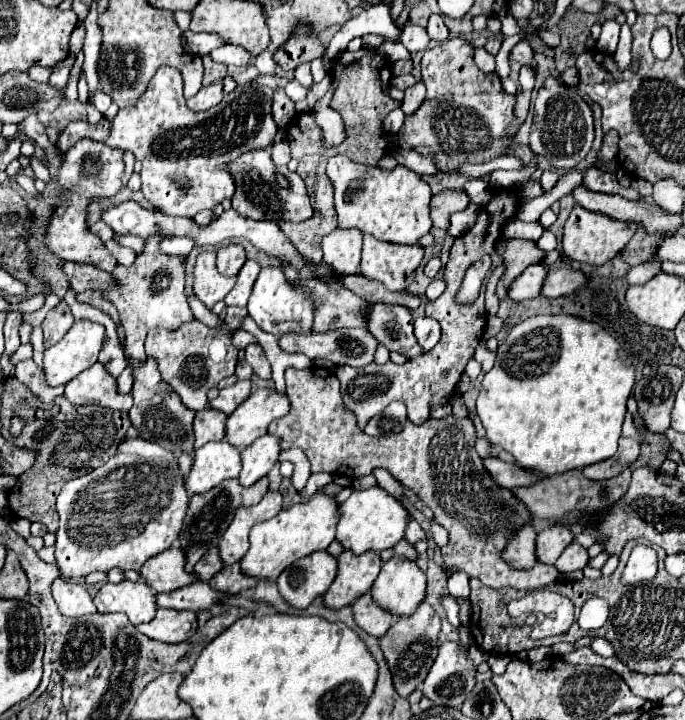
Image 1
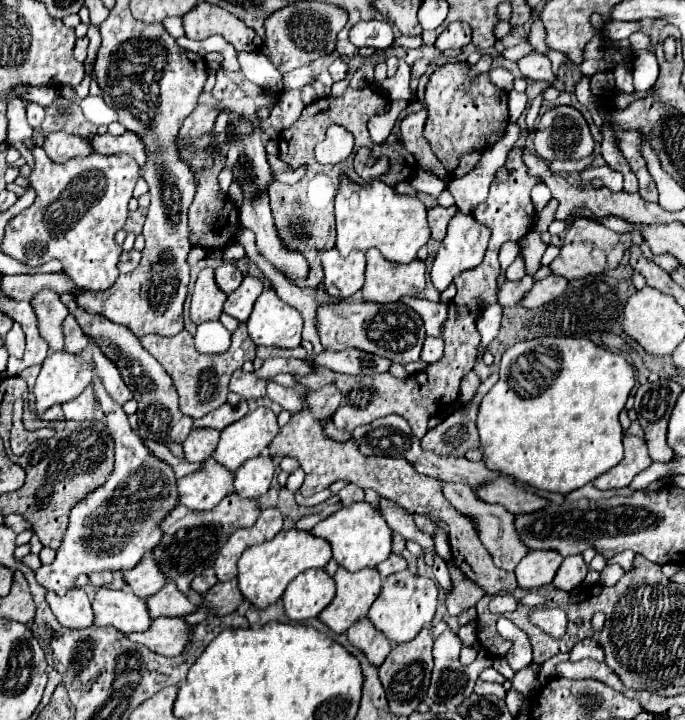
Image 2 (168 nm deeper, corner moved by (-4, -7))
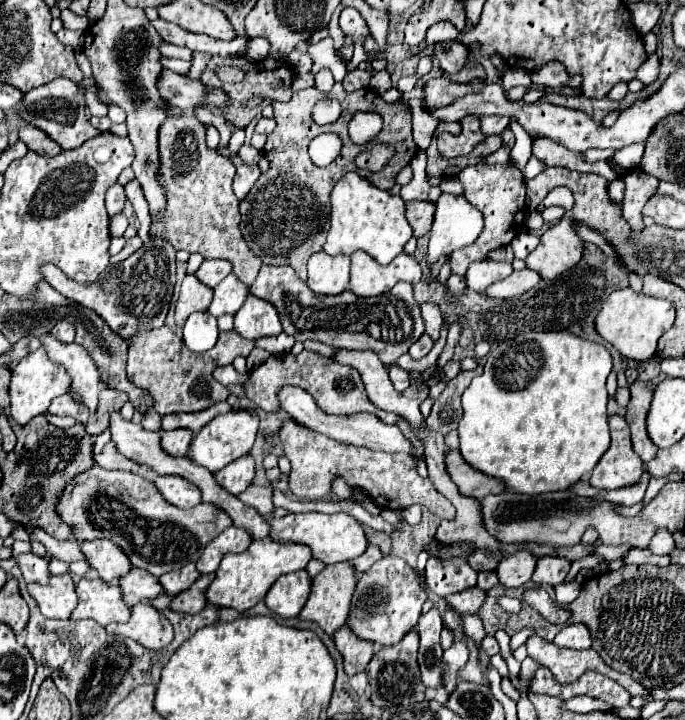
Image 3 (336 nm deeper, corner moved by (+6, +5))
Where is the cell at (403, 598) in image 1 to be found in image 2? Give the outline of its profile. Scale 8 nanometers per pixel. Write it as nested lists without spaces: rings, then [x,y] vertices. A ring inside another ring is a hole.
[[[402,570],[402,572],[390,574],[382,582],[382,592],[374,600],[374,604],[370,606],[368,618],[392,642],[408,642],[422,628],[430,626],[430,622],[434,618],[434,610],[436,610],[436,598],[438,598],[438,588],[436,588],[434,580],[422,578],[418,574],[412,574],[410,570]]]

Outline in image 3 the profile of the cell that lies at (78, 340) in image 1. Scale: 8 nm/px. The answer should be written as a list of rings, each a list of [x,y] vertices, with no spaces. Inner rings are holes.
[[[38,348],[36,352],[28,354],[16,368],[12,368],[12,380],[8,386],[10,394],[10,414],[18,424],[28,424],[34,416],[44,414],[50,406],[52,398],[66,394],[70,388],[70,376],[64,366],[54,364],[44,348]]]

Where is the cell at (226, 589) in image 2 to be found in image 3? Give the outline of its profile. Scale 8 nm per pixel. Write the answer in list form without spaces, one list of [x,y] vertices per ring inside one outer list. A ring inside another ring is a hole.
[[[214,574],[200,576],[186,592],[180,592],[178,596],[172,598],[170,610],[184,612],[184,614],[196,614],[196,612],[200,612],[206,606],[204,590],[206,590],[206,584],[210,584],[210,580],[214,580]]]

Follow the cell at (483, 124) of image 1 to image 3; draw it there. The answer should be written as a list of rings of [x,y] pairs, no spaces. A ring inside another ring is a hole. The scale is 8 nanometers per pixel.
[[[440,76],[440,78],[434,78],[426,84],[424,104],[428,108],[448,106],[454,100],[458,100],[458,98],[470,94],[470,92],[478,92],[482,88],[484,88],[484,82],[480,82],[480,80],[474,80],[472,84],[458,84],[458,82],[452,82],[450,78],[446,78],[446,76]]]

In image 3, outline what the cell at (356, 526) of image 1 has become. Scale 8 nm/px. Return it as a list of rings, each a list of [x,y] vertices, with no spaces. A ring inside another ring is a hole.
[[[346,512],[336,514],[286,514],[280,520],[270,522],[270,538],[280,544],[306,544],[312,550],[312,558],[324,562],[324,564],[338,564],[358,558],[366,550],[366,536],[364,528],[358,524],[358,520]]]

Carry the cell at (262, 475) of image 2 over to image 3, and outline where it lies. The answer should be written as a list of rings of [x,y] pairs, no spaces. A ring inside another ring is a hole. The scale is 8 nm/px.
[[[242,456],[242,458],[230,462],[220,472],[216,472],[214,478],[216,478],[216,482],[226,492],[230,492],[232,496],[238,496],[238,494],[242,494],[252,484],[252,478],[254,478],[254,460],[250,456]]]

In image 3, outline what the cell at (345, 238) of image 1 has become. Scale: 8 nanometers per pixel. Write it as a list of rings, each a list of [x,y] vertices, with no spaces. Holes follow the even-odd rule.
[[[318,252],[308,260],[308,288],[320,296],[336,296],[348,290],[350,280],[350,258],[348,256],[326,256]]]

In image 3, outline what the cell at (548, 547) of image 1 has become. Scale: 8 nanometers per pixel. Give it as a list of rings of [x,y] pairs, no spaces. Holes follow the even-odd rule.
[[[516,552],[514,556],[502,558],[496,566],[496,576],[498,582],[506,588],[520,588],[524,586],[532,572],[534,572],[534,564],[538,560],[534,556],[530,556],[530,552]]]

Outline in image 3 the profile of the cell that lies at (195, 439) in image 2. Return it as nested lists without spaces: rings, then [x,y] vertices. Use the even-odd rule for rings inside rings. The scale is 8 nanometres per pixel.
[[[184,428],[174,430],[174,432],[162,432],[160,446],[170,456],[186,456],[192,436],[194,436],[194,432],[186,432]]]

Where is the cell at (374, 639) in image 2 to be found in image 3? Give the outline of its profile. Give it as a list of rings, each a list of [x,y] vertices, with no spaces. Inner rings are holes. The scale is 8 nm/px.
[[[346,626],[340,628],[338,632],[334,632],[334,644],[336,644],[338,652],[342,654],[346,676],[364,672],[370,658],[374,656],[374,646],[370,642],[358,640],[358,636],[354,636],[350,632],[350,628],[346,628]]]

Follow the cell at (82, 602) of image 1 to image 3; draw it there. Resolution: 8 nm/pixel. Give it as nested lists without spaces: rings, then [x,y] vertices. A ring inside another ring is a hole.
[[[70,574],[50,576],[50,582],[46,586],[28,584],[28,594],[36,600],[40,612],[46,618],[58,618],[58,620],[70,618],[78,602]]]

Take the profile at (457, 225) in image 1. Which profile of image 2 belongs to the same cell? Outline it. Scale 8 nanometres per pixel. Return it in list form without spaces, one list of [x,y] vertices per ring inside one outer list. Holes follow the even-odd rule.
[[[458,212],[458,214],[450,220],[450,224],[448,224],[448,234],[446,234],[446,238],[442,240],[442,246],[440,246],[438,254],[436,254],[436,260],[434,260],[432,272],[430,272],[432,284],[436,286],[438,292],[442,292],[444,288],[448,288],[450,282],[452,282],[460,272],[464,272],[464,270],[474,268],[474,266],[480,264],[480,260],[484,258],[486,246],[488,246],[488,236],[490,236],[488,228],[484,228],[480,222],[476,222],[476,218],[470,216],[470,214]]]

